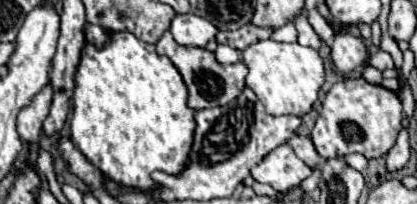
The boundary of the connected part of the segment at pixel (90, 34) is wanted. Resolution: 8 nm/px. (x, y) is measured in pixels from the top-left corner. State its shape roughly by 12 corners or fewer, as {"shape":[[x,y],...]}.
{"shape":[[87,25],[85,37],[97,47],[105,45],[105,29]]}

